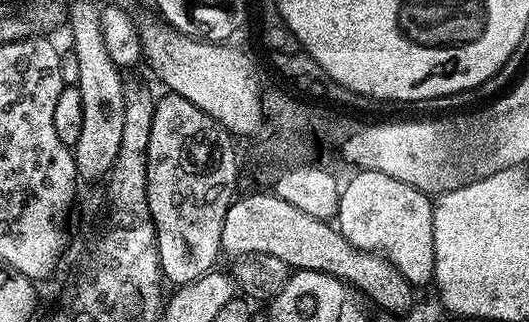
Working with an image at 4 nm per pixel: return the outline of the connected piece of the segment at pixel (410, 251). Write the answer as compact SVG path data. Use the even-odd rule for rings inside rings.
M356 170L339 192L339 232L353 245L385 256L413 285L430 284L435 277L433 257L432 200L426 191L418 191L397 177L380 171Z

